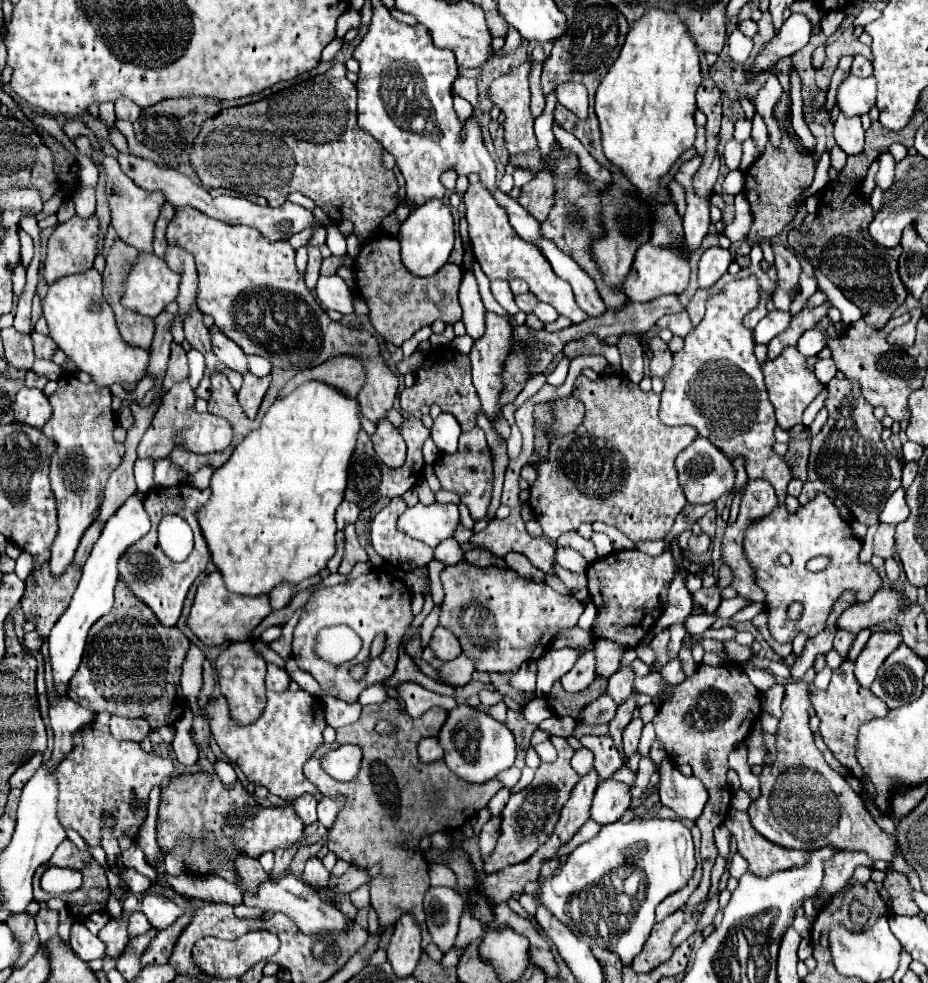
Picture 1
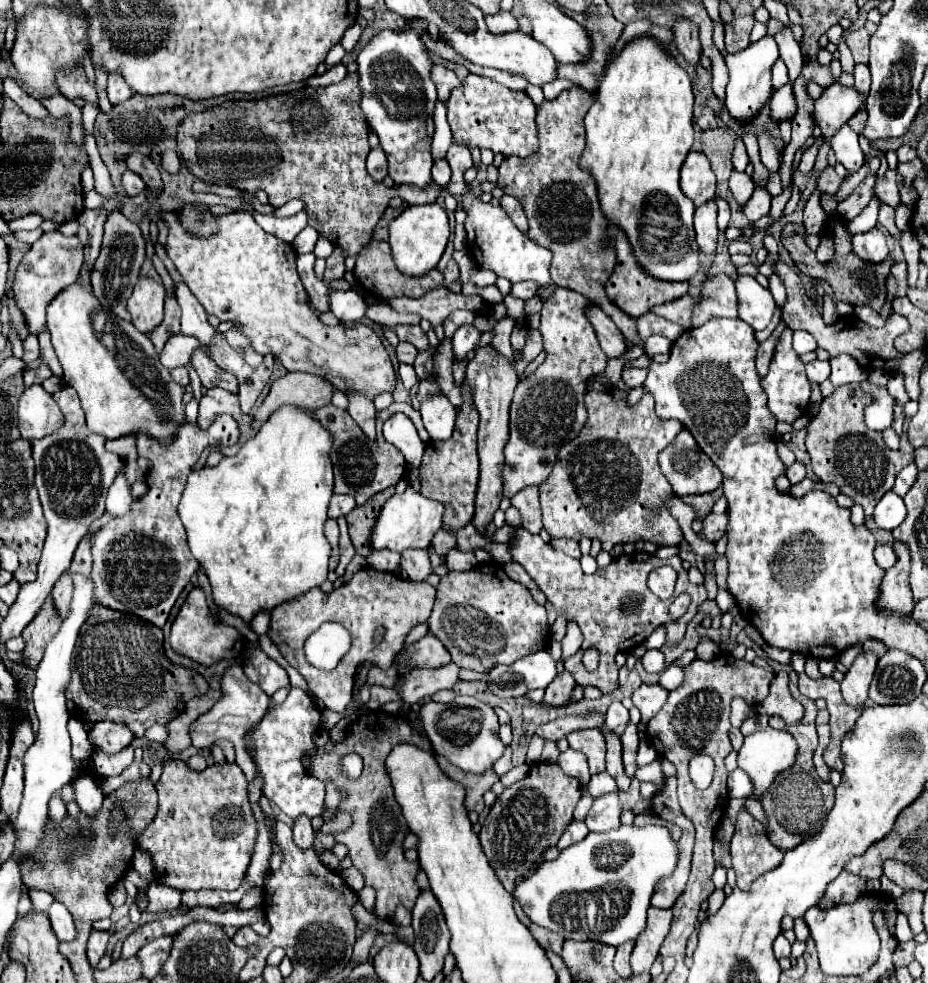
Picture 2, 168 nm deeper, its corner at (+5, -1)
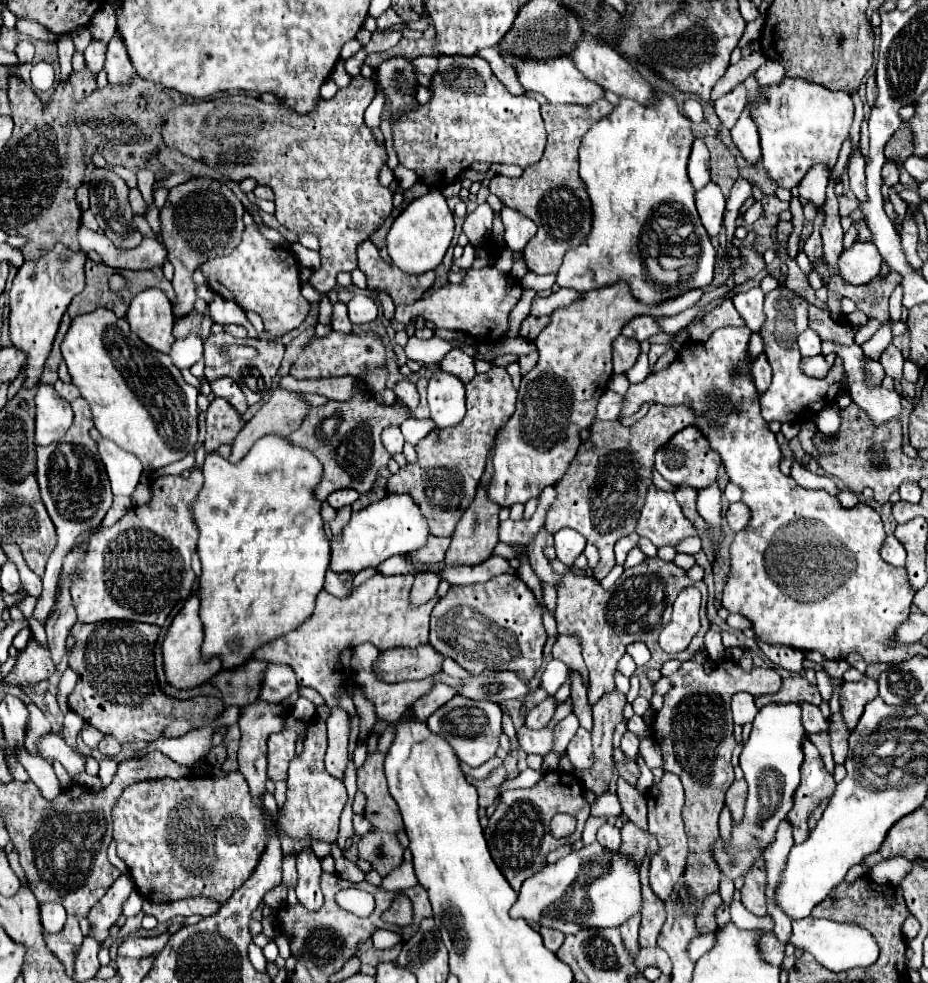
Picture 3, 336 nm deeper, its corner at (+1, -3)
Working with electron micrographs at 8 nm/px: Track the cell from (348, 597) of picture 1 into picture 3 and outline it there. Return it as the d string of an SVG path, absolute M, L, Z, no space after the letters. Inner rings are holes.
M376 573L356 587L348 597L338 599L326 591L318 593L314 613L294 631L280 635L274 641L264 643L254 651L254 659L264 659L268 663L290 665L298 677L300 685L316 689L330 707L328 725L328 751L324 757L326 771L338 779L346 769L348 761L348 733L350 733L350 715L340 707L340 689L350 681L352 669L350 661L354 649L362 643L372 643L378 651L388 651L394 647L416 648L428 641L428 621L438 595L428 603L414 607L410 603L412 575L394 575L386 577Z

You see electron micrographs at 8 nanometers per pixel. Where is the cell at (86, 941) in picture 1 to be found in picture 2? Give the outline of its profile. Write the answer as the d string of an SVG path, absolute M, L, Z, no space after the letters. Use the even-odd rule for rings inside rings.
M54 901L48 909L48 917L50 917L50 923L52 923L52 929L58 937L58 941L72 941L76 937L76 929L74 929L74 921L68 913L68 909Z

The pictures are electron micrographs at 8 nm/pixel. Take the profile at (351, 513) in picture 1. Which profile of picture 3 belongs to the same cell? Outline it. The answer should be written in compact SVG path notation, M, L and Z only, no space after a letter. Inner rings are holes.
M342 489L342 491L336 491L334 495L330 495L326 501L328 501L336 511L338 511L338 509L342 509L342 507L346 507L346 505L352 505L358 497L360 497L360 495L358 495L356 491Z

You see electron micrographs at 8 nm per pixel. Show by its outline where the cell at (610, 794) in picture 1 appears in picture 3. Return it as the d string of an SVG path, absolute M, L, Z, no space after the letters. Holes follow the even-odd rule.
M606 821L600 829L598 829L598 841L600 845L608 847L608 849L618 849L620 847L620 829L612 823L612 821Z

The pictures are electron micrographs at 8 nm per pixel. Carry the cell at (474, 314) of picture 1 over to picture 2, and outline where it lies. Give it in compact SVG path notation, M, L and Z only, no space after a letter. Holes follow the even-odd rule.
M464 325L460 327L454 337L452 337L452 351L454 351L454 361L466 361L468 351L476 347L480 339L480 331L474 325Z

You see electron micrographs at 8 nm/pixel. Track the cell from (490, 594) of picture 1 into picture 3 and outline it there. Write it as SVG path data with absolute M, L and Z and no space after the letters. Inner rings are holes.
M498 575L484 585L452 587L436 603L430 619L430 645L472 675L484 669L510 669L518 671L522 679L530 679L542 665L546 637L542 609L534 593L516 575Z

